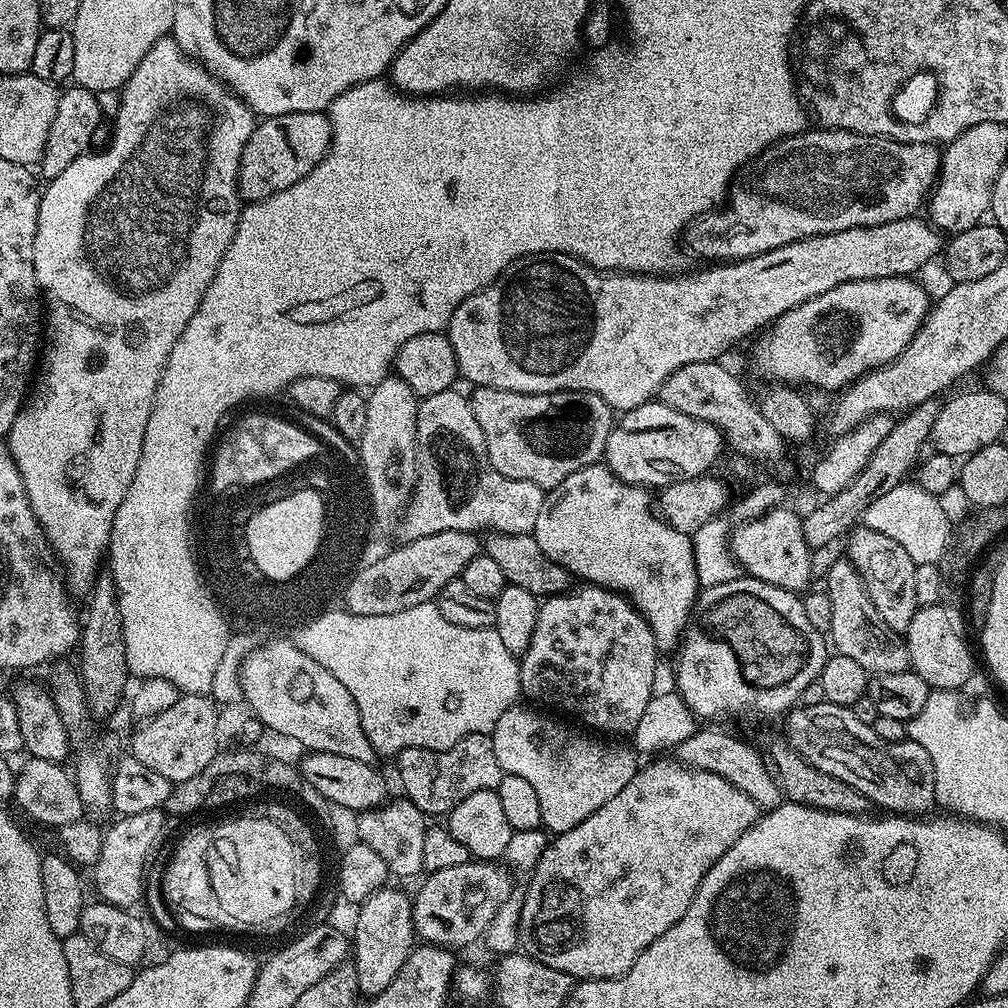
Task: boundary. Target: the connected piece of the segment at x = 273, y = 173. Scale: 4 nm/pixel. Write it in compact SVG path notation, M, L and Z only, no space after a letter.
M299 112L281 116L265 116L253 128L242 150L236 184L244 202L265 200L275 192L294 186L308 176L314 165L332 146L332 122L324 112Z

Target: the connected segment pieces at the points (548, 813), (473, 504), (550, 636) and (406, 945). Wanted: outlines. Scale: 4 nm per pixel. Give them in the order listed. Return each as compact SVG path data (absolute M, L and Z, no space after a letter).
M520 707L506 710L490 734L498 766L507 775L526 778L526 782L534 786L538 803L542 805L542 825L549 833L574 830L574 826L586 822L594 810L606 806L606 802L634 778L638 753L635 747L615 744L612 741L615 739L589 734L579 727L567 728L543 716L548 714L535 707Z
M455 387L442 394L430 394L419 401L416 410L416 487L399 521L404 540L426 538L426 534L438 534L442 530L462 530L479 533L480 528L502 534L529 534L538 522L538 510L542 510L545 489L534 482L522 482L498 474L487 465L486 442L478 418L474 418L471 399Z
M584 582L579 586L540 600L534 638L530 638L530 646L519 657L521 693L537 700L532 701L537 705L545 704L540 705L545 709L557 708L560 712L577 716L585 729L600 734L635 733L646 706L658 688L656 659L662 656L661 649L656 647L656 639L646 618L627 596L601 584Z
M392 887L378 889L359 905L356 929L350 932L350 944L354 949L354 984L368 998L382 994L382 990L394 982L398 970L402 970L402 962L406 962L418 944L416 927L412 921L413 897L409 893L407 896L400 888Z

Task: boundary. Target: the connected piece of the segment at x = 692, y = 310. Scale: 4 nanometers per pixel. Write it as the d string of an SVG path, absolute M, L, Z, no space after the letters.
M919 215L898 218L894 222L882 222L878 226L851 228L841 232L831 232L821 236L807 236L798 242L790 242L786 246L778 246L769 252L752 256L748 260L720 262L715 266L704 266L701 272L692 272L689 276L680 274L625 274L622 272L602 272L591 268L575 256L567 256L561 252L542 252L539 256L522 256L515 260L503 274L490 286L481 292L476 292L466 298L454 310L450 318L446 335L450 346L454 348L456 371L461 377L469 380L469 385L478 388L497 388L511 392L593 392L598 394L617 413L623 414L638 406L649 403L659 393L660 387L682 366L690 366L690 362L719 361L723 352L728 352L732 344L744 340L747 336L755 337L761 330L767 329L773 320L794 306L802 306L810 298L818 294L826 294L826 290L834 290L834 286L842 286L842 282L869 280L870 278L890 278L891 276L912 276L927 260L941 255L942 236L927 219L920 220Z

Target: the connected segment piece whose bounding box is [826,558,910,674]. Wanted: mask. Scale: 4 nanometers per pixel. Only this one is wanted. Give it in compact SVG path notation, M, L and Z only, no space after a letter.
M842 558L838 562L834 562L834 566L830 566L830 570L826 573L826 580L828 580L826 591L834 606L834 615L830 622L832 627L831 647L841 656L854 658L854 662L858 662L858 666L862 666L869 674L898 674L909 671L907 639L901 633L890 630L890 626L886 626L886 622L882 622L882 614L878 614L878 610L874 610L874 602L870 600L864 580L852 561Z

